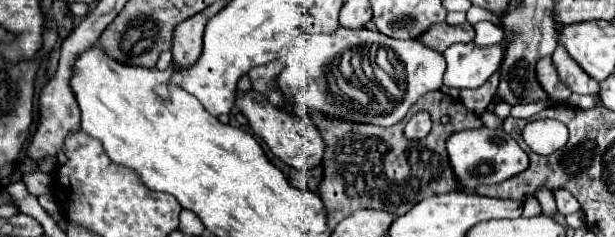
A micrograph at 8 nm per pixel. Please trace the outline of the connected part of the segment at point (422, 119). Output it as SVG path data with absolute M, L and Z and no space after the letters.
M417 112L405 126L405 136L407 138L423 138L429 134L432 127L430 115L427 112Z

